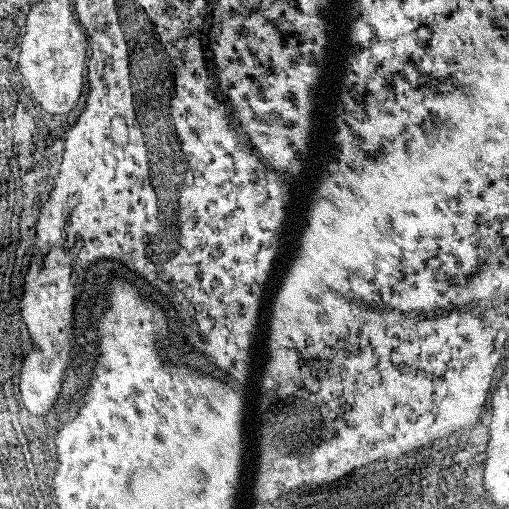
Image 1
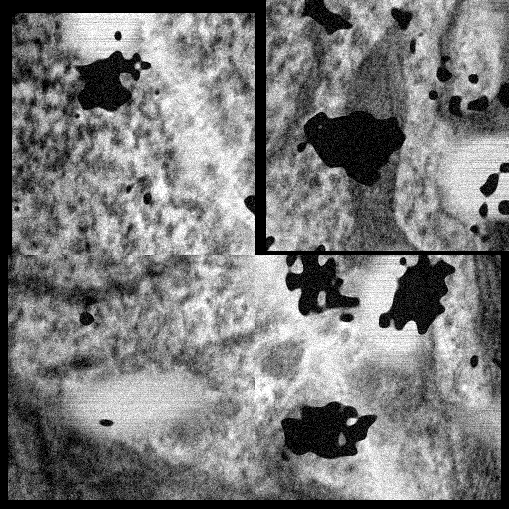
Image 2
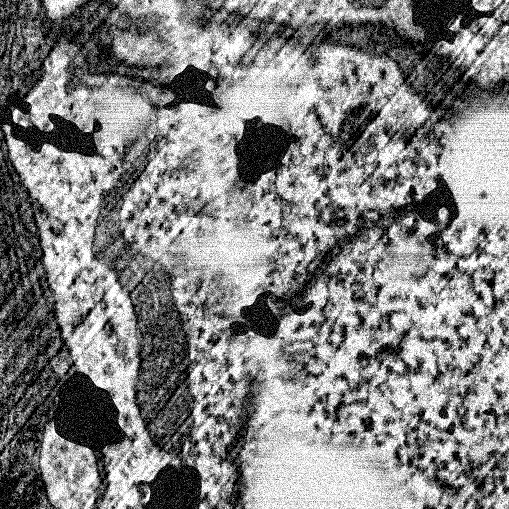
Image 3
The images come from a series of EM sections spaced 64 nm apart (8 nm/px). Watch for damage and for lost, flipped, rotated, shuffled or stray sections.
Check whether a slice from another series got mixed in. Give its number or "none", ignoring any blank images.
none

